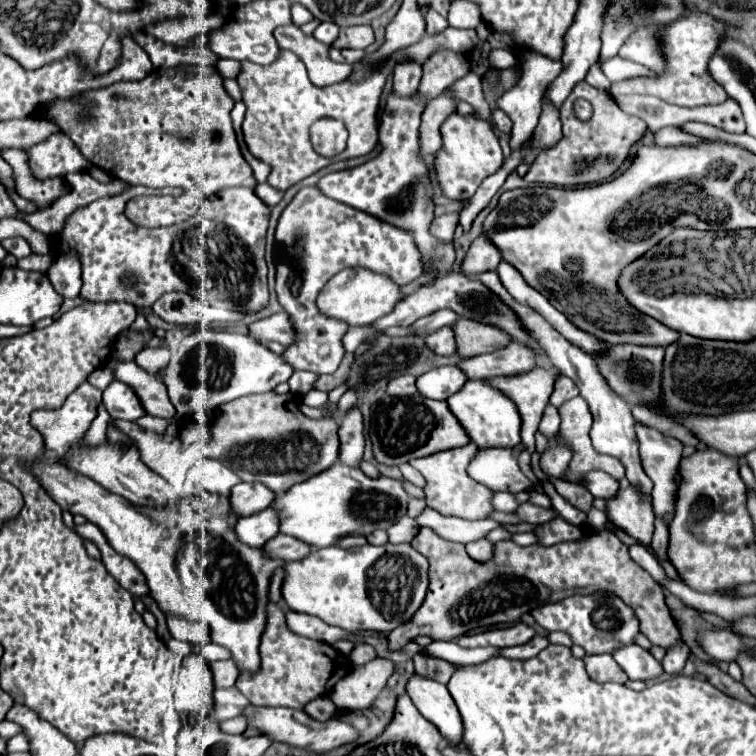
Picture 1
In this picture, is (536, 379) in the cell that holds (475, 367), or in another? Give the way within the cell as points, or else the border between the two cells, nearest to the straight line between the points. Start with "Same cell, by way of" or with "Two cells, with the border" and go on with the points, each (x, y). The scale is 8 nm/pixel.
Two cells, with the border (486, 380), (489, 378), (499, 376), (516, 376), (517, 374), (530, 372), (534, 367), (536, 367)

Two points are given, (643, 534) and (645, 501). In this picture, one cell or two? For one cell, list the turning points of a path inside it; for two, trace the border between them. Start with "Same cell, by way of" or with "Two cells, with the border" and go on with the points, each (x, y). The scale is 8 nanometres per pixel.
Same cell, by way of (647, 518)

